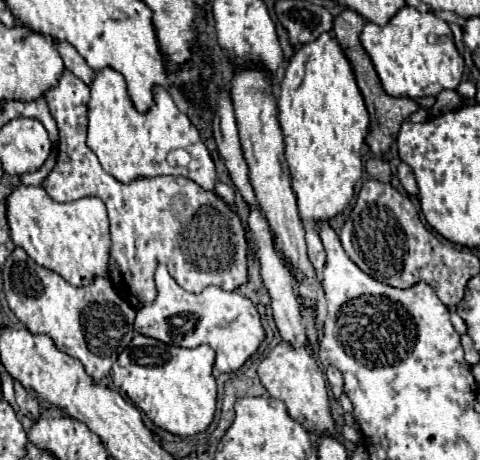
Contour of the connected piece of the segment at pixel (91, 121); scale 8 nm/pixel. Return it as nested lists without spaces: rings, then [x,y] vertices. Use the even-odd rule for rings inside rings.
[[[112,68],[96,72],[88,102],[88,148],[98,156],[102,168],[120,182],[140,176],[176,174],[194,180],[204,190],[214,190],[214,162],[202,144],[198,130],[182,114],[168,90],[154,86],[154,104],[148,112],[138,112],[126,92],[124,76]]]

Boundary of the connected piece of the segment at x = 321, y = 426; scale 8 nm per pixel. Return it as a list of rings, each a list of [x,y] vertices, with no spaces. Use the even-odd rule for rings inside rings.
[[[280,342],[258,364],[258,376],[260,376],[262,386],[268,390],[268,394],[272,398],[282,400],[286,404],[288,414],[296,422],[300,422],[308,432],[314,432],[314,434],[316,432],[336,432],[334,420],[332,420],[332,414],[330,414],[324,374],[322,374],[322,370],[318,370],[318,362],[306,346],[294,348],[288,342]]]

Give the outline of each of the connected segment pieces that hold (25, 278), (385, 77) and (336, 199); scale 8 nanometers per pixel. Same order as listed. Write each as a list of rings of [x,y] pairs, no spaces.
[[[16,248],[6,258],[6,262],[2,266],[2,278],[4,278],[4,294],[6,294],[10,310],[18,316],[20,322],[26,324],[26,328],[32,334],[48,334],[54,340],[56,348],[60,352],[66,352],[66,354],[78,358],[82,362],[84,370],[88,372],[88,376],[92,376],[96,382],[100,382],[104,376],[108,376],[114,360],[118,358],[120,348],[124,350],[134,336],[134,316],[136,316],[136,310],[124,298],[118,296],[118,292],[114,290],[114,286],[108,278],[96,276],[94,282],[88,286],[72,286],[56,272],[38,266],[22,248]]]
[[[404,6],[386,26],[368,22],[360,34],[360,42],[378,72],[380,84],[388,96],[436,96],[442,90],[456,90],[462,78],[464,60],[460,58],[452,30],[432,12],[418,12]]]
[[[330,34],[320,36],[312,44],[304,44],[292,56],[284,80],[278,92],[278,118],[286,142],[286,160],[292,176],[292,190],[298,198],[298,210],[302,222],[328,222],[334,216],[342,214],[352,196],[354,186],[362,176],[362,142],[368,132],[368,110],[364,106],[362,94],[356,86],[350,62],[342,54],[340,46]]]

